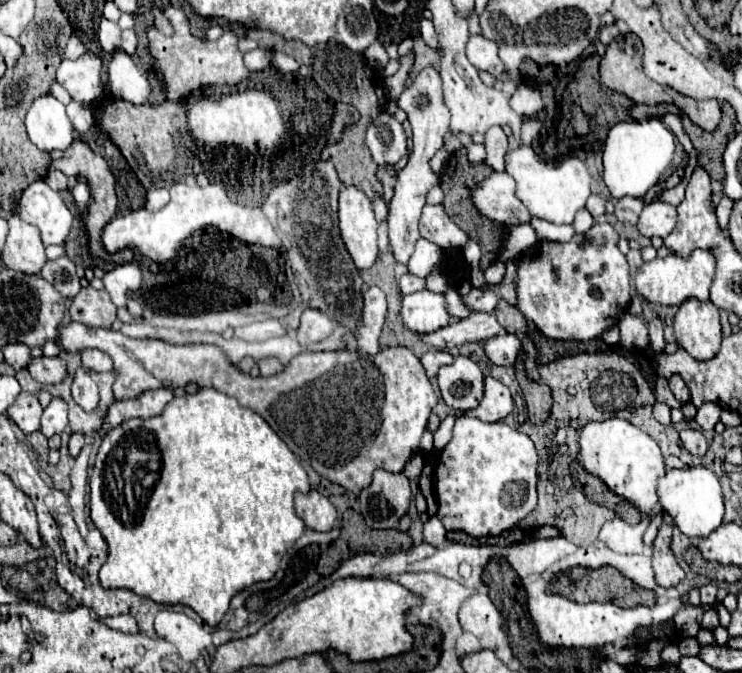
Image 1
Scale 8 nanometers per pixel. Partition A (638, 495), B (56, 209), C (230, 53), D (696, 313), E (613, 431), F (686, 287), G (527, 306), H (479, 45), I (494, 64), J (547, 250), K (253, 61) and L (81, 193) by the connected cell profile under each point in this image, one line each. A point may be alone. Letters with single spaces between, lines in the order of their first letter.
A E
B
C
D
F
G J
H I
K
L

